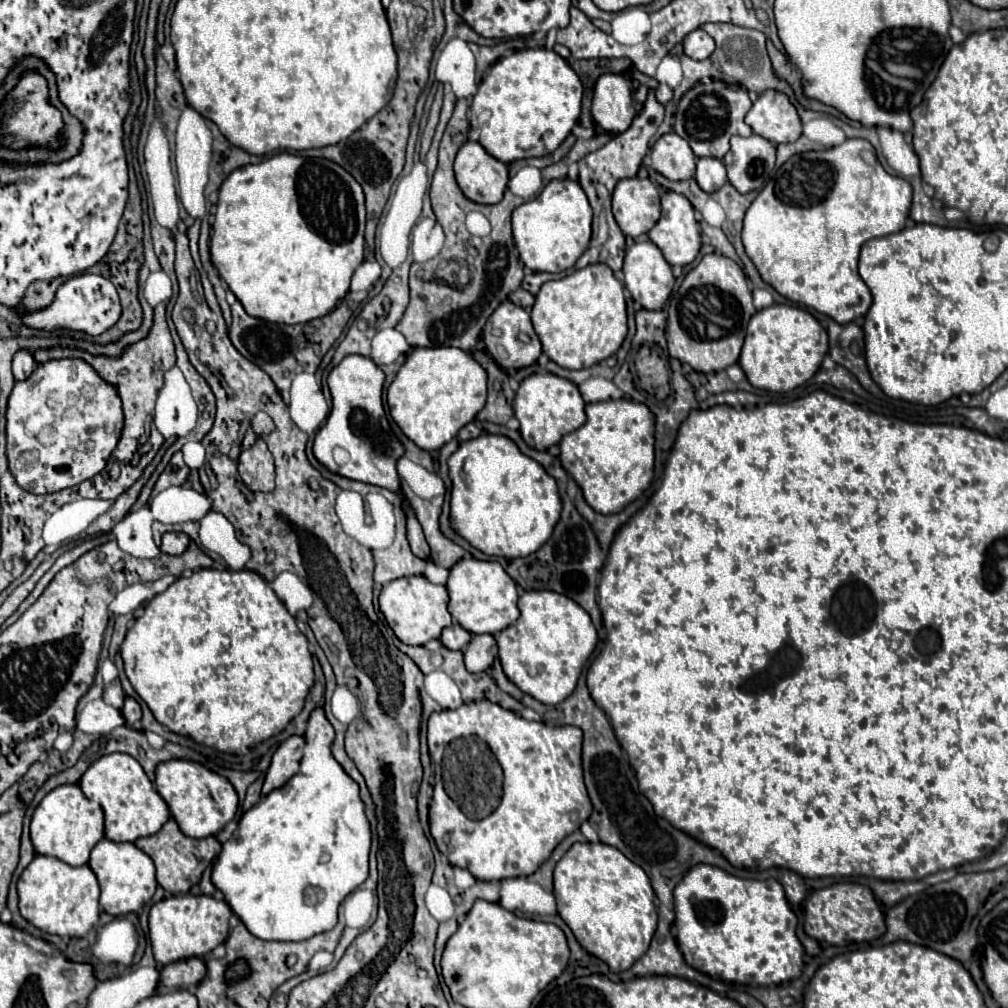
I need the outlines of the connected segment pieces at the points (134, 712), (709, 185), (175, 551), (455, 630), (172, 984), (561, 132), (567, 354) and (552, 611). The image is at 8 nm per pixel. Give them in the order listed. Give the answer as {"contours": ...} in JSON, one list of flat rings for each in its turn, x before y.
{"contours":[[[126,698,124,706,122,706,122,716,124,716,124,720,126,720,126,724,128,724,128,726,136,728,136,726,138,726,138,722,140,722,140,718,142,718,140,704,138,704,134,698]],[[698,158,694,178,702,190,714,192,726,182,726,168,718,158]],[[166,532,162,536,160,550,170,556,180,556,188,548,188,544,190,544,190,538,184,532]],[[454,622,446,630,442,630,442,638,440,640,450,650,464,650,466,644,470,642,470,638,472,638,472,634,468,630,464,630,458,622]],[[190,958,172,962,160,968,158,986,160,988,192,988,206,974,206,966,202,958]],[[546,48,520,50,514,52,512,56,498,60,486,72,470,104,470,126,480,134,478,142,488,150,488,154,506,164,520,158,540,158,554,152,570,134,572,126,578,122,582,92,584,88,578,74,554,50]],[[590,264,566,278,546,282,536,296,530,316,544,354,570,370,594,366,616,354,628,334,624,286,606,264]],[[552,590,524,592,518,600,518,608,520,608,520,618,516,620,516,624,512,624,512,626,508,626,508,628,504,628,502,632,496,634,498,650,500,650,498,658,502,662,504,674,522,692,530,694,532,698,540,700,542,704,558,704,572,694,572,690,578,682,578,676,582,672,584,662,588,660,588,656,596,648,598,636,596,636,596,628,592,624,592,618,572,598,566,598,564,594,552,592]]]}

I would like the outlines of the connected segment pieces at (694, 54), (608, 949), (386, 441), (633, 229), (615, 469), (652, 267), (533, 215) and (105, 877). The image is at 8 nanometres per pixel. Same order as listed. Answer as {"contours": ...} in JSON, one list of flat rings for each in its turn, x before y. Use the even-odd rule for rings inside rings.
{"contours":[[[700,28,692,30,682,44,684,44,684,54,690,56,692,60,706,60,714,52,714,40]],[[576,842,556,864,554,896,558,902,560,918,570,926,580,946,592,956,604,960,612,972,628,970,648,950,658,920,656,894,646,872,638,864,628,860,618,848,602,842]],[[352,354,350,358,344,358,338,366,332,368,332,372,328,374,328,388,332,394,332,410,328,414,326,424,318,430,314,438,312,452,316,460,342,478,398,492,400,476,396,464,404,456,404,446,392,432,384,412,384,372,370,358],[336,446,346,448,350,452,350,460,344,466,338,466,332,458,332,448]],[[624,178,612,194,612,212,626,236,648,232,660,218,658,186,648,178]],[[634,400,586,404,588,422,560,440,560,462,574,476,586,502,600,514,616,514,636,500,654,476,654,416]],[[646,240,646,242,636,242,626,250,626,258,624,258,624,282,628,292,632,294,632,298,646,310,662,310,666,300,672,294,672,286,674,286,674,274,672,274,672,266,666,262,662,250]],[[568,178,550,180,546,188,530,202,520,204,512,214,514,242,520,260,534,272,562,272,572,268,574,262,588,248,592,236,592,208,578,182]],[[102,838,90,854,90,868,100,882,100,906,112,916,124,916,128,912,138,912,156,892,156,868,148,854,144,854,132,842,112,842]]]}

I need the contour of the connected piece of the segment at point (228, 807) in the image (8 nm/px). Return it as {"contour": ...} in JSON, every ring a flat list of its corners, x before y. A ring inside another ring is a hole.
{"contour":[[172,758,156,768,156,790,168,804,172,818,178,822,180,830,190,838,216,836,238,810,238,794,234,786,220,774,208,770,200,762]]}

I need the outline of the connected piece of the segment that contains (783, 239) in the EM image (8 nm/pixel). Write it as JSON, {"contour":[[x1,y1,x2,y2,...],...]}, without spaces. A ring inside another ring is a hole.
{"contour":[[850,138,840,146,796,154,784,162,746,210,742,242,762,280,778,294,828,314,836,322,852,322,854,318,864,316,872,302,868,286,858,274,860,246,870,238,888,236,902,230,910,202,910,182,900,176,890,176,878,162,876,150,868,140]]}

